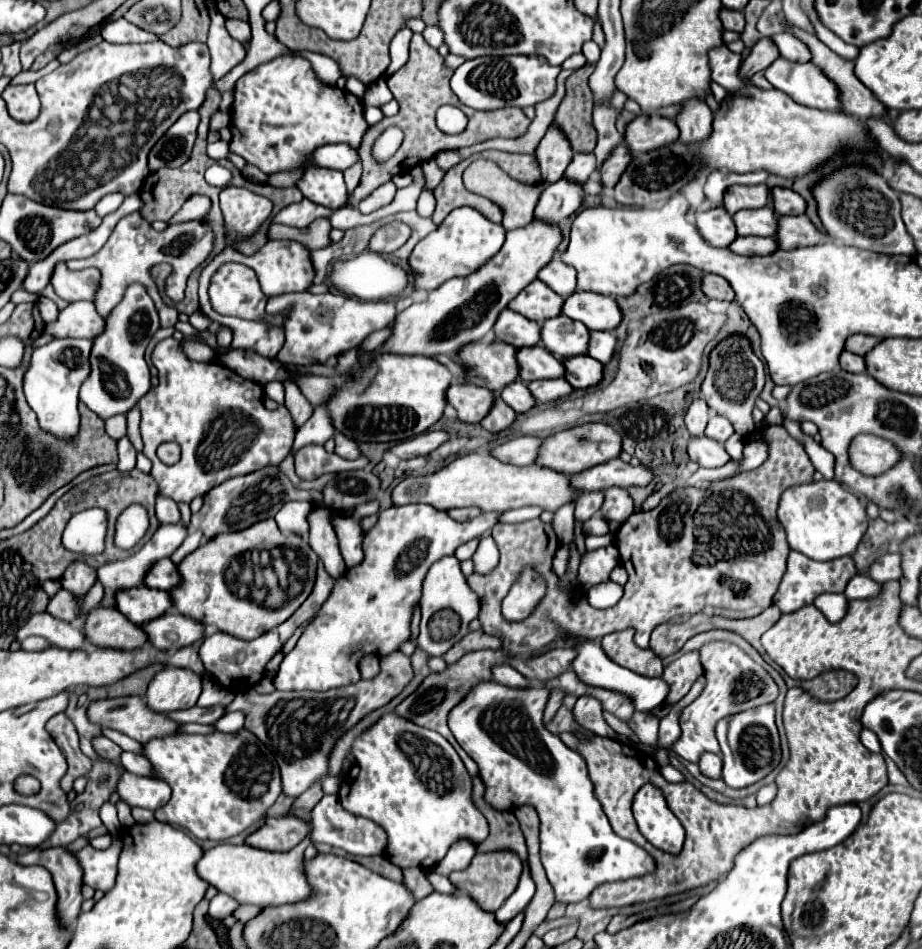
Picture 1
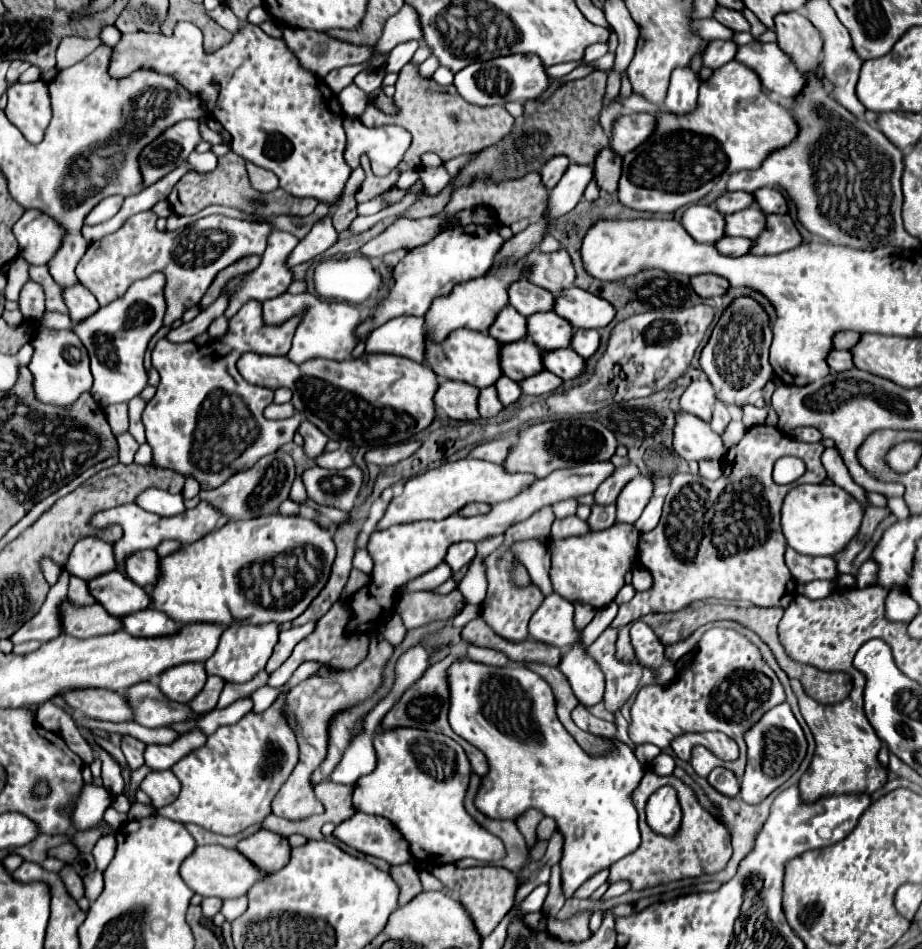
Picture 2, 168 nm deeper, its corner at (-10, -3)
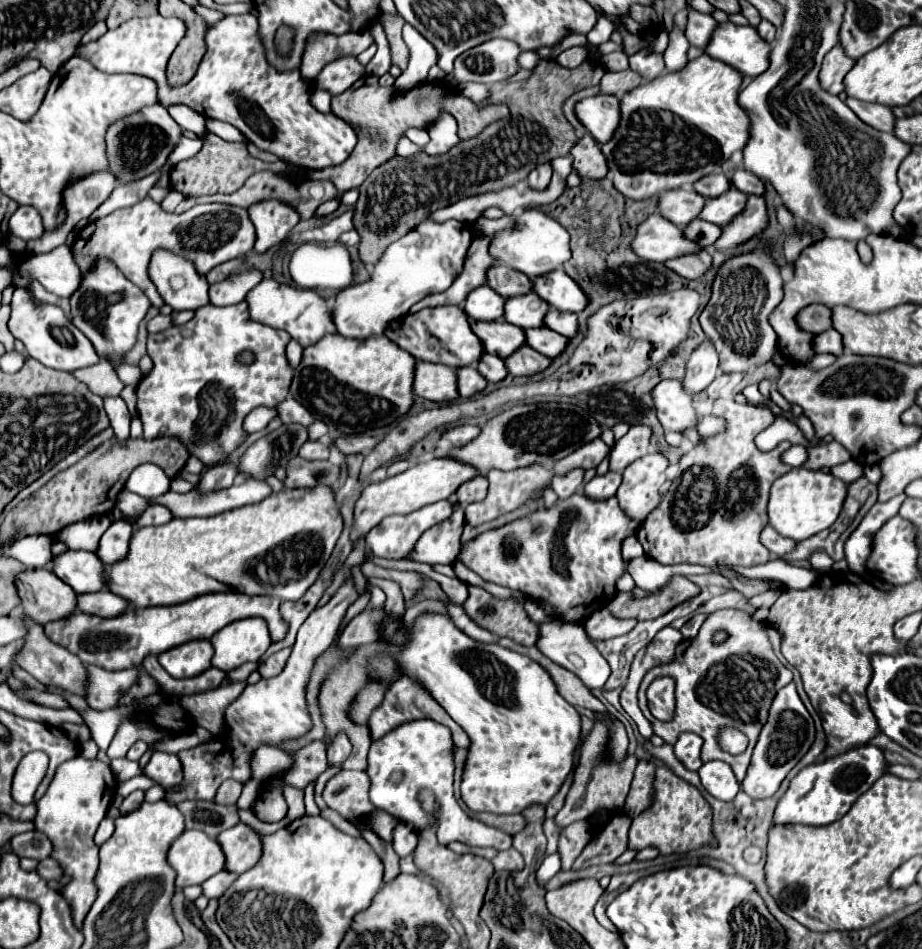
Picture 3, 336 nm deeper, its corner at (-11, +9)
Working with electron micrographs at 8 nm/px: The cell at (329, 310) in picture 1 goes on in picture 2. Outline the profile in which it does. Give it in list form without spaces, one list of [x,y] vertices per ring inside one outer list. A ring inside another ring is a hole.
[[[283,294],[263,302],[263,322],[265,324],[283,324],[293,316],[301,316],[295,334],[293,346],[287,358],[293,364],[303,364],[311,358],[329,358],[329,360],[347,360],[355,348],[353,328],[363,320],[361,312],[347,302],[327,302],[313,294]]]

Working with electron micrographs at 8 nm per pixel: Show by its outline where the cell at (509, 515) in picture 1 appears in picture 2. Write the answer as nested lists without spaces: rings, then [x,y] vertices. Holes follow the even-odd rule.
[[[571,498],[571,500],[557,502],[557,504],[553,506],[553,510],[555,510],[555,516],[557,516],[557,518],[571,516],[571,514],[575,514],[575,510],[577,510],[577,498]]]

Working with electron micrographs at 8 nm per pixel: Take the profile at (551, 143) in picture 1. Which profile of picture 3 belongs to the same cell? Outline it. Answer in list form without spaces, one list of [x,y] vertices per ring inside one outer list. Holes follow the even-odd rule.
[[[548,162],[548,164],[536,166],[536,168],[530,172],[528,180],[530,180],[530,186],[532,186],[532,188],[546,188],[548,182],[550,182],[550,176],[552,176],[552,164]]]

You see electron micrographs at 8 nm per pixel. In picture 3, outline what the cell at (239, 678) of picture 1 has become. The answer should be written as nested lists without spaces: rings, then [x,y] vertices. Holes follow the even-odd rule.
[[[242,618],[210,638],[214,646],[212,666],[228,672],[244,662],[258,662],[268,650],[270,634],[264,618]]]

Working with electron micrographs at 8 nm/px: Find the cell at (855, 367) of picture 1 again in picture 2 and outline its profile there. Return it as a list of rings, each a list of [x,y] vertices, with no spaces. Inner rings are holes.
[[[831,350],[827,354],[827,364],[833,372],[845,372],[845,370],[853,368],[853,360],[847,350]]]

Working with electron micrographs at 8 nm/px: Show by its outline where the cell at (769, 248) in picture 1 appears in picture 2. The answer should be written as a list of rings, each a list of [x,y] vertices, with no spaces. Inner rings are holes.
[[[723,236],[713,246],[717,248],[719,254],[725,254],[725,256],[743,256],[743,254],[747,254],[747,248],[751,248],[751,240]]]

